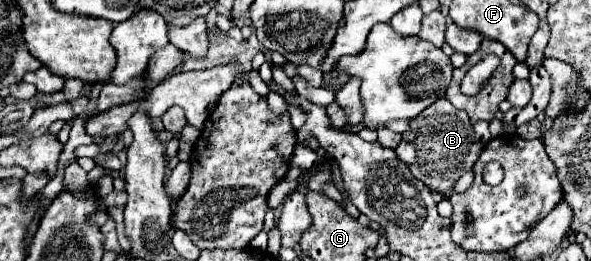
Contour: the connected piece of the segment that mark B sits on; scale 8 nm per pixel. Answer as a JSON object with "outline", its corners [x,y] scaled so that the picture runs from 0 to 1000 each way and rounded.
{"outline":[[[743,375],[706,452],[695,460],[695,490],[682,513],[682,536],[672,559],[668,590],[692,636],[695,667],[712,690],[726,728],[746,751],[760,751],[780,667],[807,621],[814,575],[817,559],[804,552],[800,475],[794,444],[766,414],[753,375]]]}

